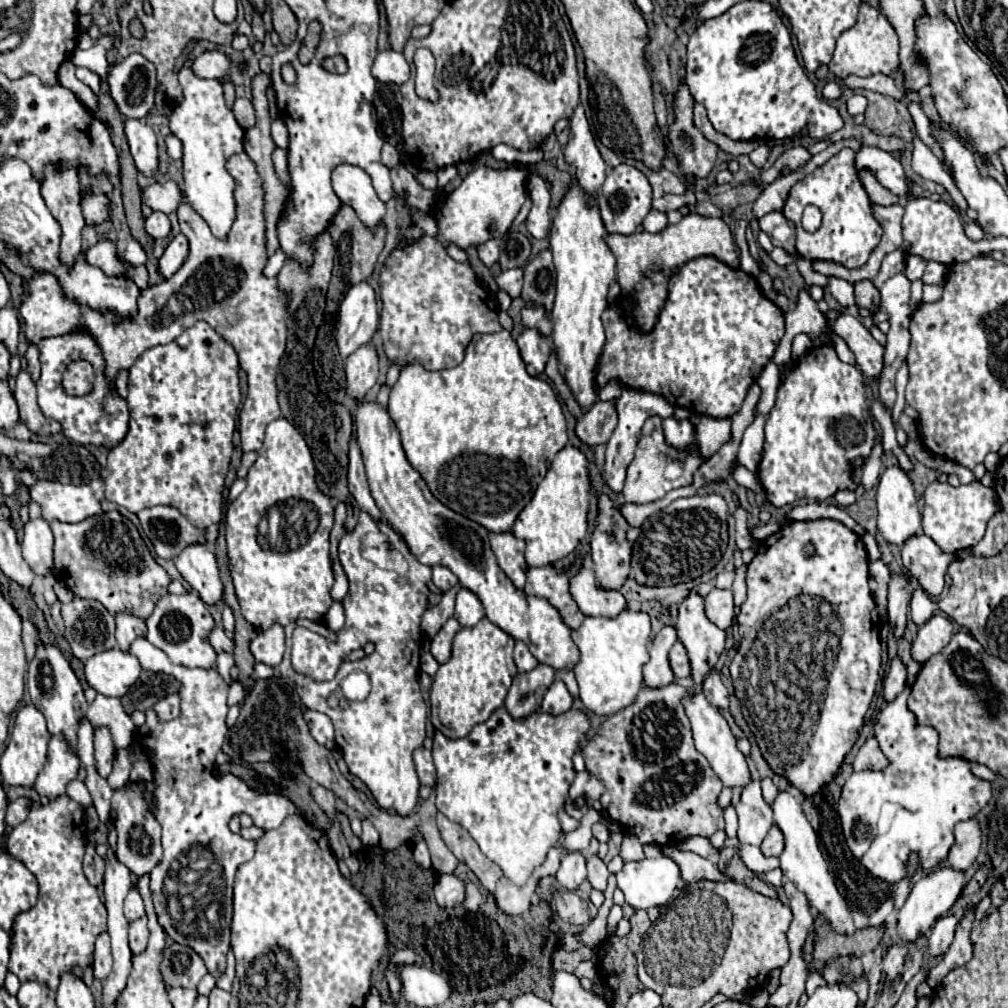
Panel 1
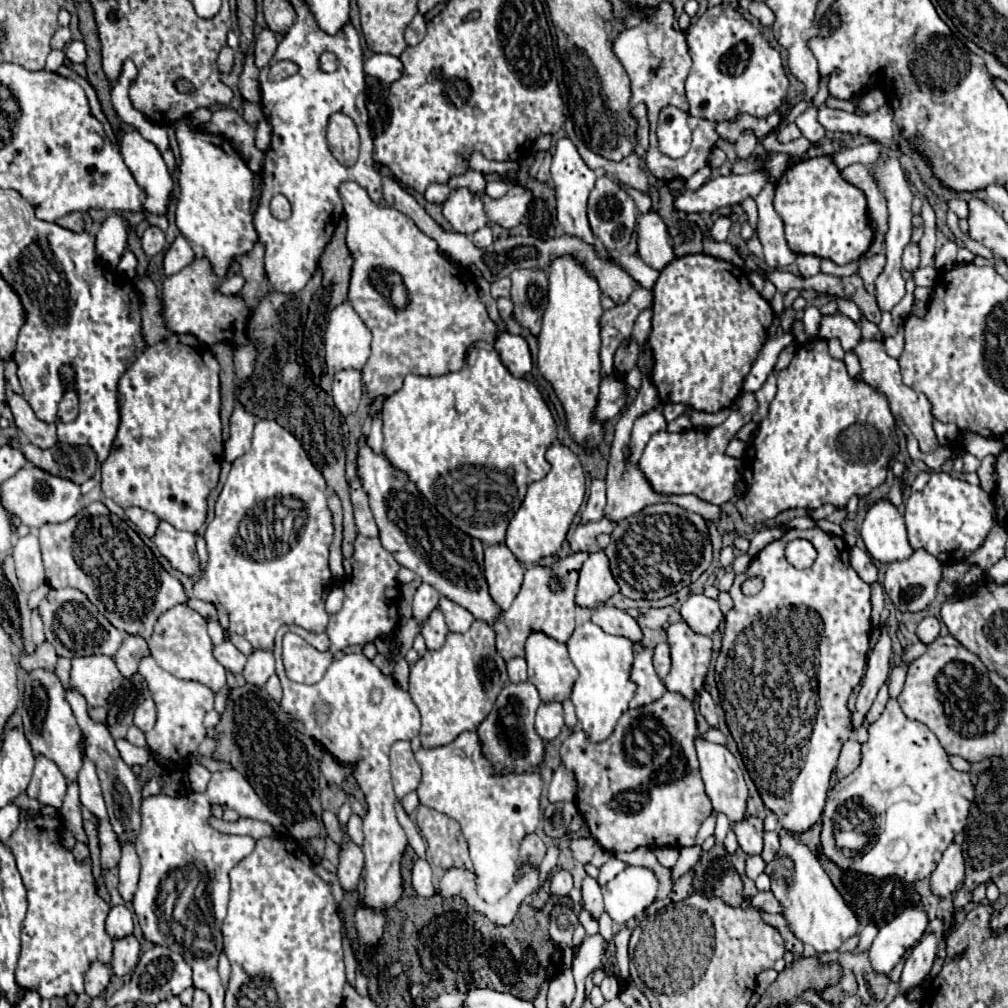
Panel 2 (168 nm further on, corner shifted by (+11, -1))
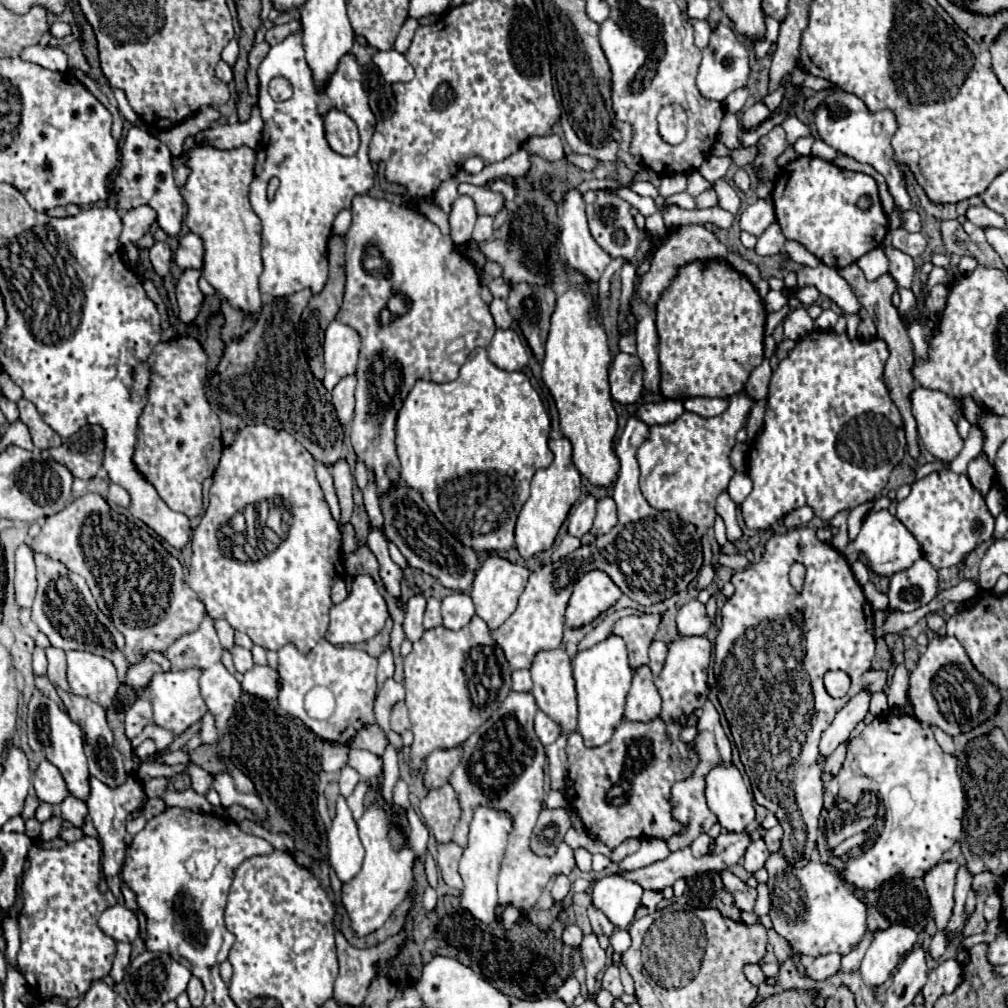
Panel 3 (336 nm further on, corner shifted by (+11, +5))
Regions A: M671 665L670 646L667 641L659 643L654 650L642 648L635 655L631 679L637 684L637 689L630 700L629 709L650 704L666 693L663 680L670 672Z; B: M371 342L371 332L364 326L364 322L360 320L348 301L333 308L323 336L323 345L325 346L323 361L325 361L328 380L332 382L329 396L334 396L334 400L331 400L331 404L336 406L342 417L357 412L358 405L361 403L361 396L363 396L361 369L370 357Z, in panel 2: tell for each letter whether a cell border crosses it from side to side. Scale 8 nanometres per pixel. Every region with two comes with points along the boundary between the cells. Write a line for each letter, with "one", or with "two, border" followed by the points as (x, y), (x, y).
A: two, border (653, 650), (652, 665), (655, 673), (662, 681)
B: two, border (360, 371), (355, 368), (342, 369), (331, 381)

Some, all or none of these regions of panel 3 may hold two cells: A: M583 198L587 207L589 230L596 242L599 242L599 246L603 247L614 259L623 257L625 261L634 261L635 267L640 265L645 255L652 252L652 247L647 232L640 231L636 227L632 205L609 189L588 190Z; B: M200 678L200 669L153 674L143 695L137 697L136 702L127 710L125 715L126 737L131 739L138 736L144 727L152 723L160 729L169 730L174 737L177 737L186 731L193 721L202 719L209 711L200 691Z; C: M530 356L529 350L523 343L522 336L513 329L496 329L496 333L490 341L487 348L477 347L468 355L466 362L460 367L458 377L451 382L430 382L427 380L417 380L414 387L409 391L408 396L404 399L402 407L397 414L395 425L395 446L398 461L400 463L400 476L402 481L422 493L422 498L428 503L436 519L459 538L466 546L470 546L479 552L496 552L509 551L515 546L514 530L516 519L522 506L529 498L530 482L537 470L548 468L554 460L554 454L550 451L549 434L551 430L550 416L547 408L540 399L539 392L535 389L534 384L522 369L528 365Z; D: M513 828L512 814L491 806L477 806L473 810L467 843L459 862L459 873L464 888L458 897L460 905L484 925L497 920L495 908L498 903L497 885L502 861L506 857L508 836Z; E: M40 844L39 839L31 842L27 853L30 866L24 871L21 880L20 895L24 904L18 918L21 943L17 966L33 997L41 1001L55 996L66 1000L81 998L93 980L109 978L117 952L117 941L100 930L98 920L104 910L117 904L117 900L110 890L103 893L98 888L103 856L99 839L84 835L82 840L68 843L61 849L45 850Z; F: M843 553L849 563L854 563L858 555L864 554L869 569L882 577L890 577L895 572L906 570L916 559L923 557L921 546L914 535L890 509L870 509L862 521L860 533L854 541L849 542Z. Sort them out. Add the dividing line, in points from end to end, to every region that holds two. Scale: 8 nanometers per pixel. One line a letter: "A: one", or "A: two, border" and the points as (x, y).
A: one
B: two, border (142, 696), (151, 703), (153, 722)
C: two, border (487, 349), (488, 357), (500, 368), (510, 371), (521, 371)
D: one
E: one
F: one

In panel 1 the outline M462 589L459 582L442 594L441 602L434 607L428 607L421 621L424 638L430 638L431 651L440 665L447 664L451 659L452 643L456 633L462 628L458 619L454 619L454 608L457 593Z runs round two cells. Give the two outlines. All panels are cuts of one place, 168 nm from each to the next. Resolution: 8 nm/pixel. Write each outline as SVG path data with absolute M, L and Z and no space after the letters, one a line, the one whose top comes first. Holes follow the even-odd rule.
M459 582L442 594L441 602L434 607L428 607L425 614L423 614L421 621L422 634L424 638L432 638L440 631L446 621L451 616L454 616L454 608L457 593L462 589Z
M451 616L443 627L440 627L439 633L430 638L431 651L428 655L433 656L439 666L447 664L451 659L453 638L461 628L458 619Z

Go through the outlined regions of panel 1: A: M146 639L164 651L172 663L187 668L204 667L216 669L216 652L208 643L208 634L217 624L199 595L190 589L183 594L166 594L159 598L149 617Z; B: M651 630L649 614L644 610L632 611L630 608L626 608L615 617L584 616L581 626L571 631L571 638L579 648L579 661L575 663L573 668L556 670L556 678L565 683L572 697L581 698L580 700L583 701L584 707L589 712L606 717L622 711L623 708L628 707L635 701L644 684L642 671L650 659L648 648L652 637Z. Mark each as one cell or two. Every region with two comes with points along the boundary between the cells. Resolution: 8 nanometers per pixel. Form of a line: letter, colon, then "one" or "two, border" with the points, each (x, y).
A: one
B: two, border (572, 668), (571, 670), (577, 683), (578, 696)

